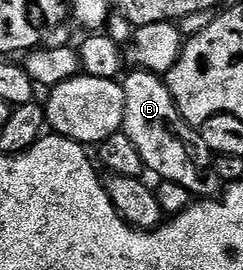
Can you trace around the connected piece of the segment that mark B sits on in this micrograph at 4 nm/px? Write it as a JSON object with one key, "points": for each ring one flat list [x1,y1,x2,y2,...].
{"points":[[136,68,130,72,122,82,126,94,126,114,122,130,142,155,145,169,149,173,154,172,161,181,182,186,195,197,217,197,224,181,217,174,215,153,209,150,199,129,182,118,167,83,155,73,144,69]]}

